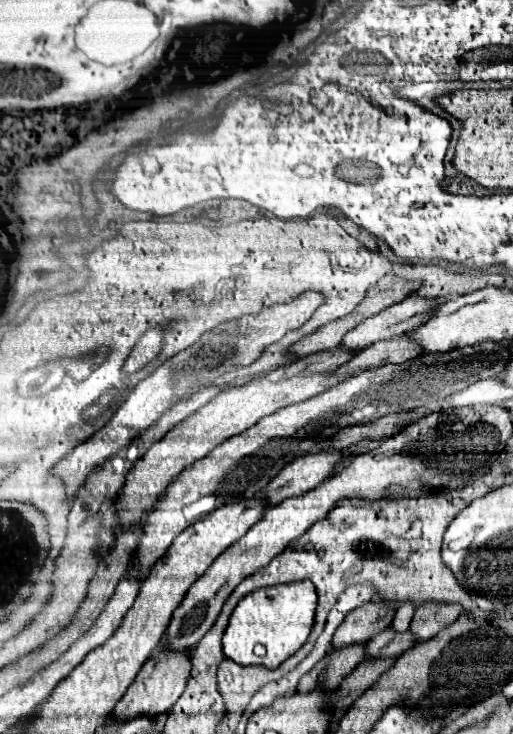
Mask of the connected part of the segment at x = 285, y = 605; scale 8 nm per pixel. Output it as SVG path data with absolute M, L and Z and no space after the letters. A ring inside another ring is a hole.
M308 580L258 588L246 594L236 604L222 638L224 656L242 666L260 664L266 668L276 668L306 642L314 624L314 612L316 612L316 590L314 584ZM256 644L266 648L264 656L254 654Z

